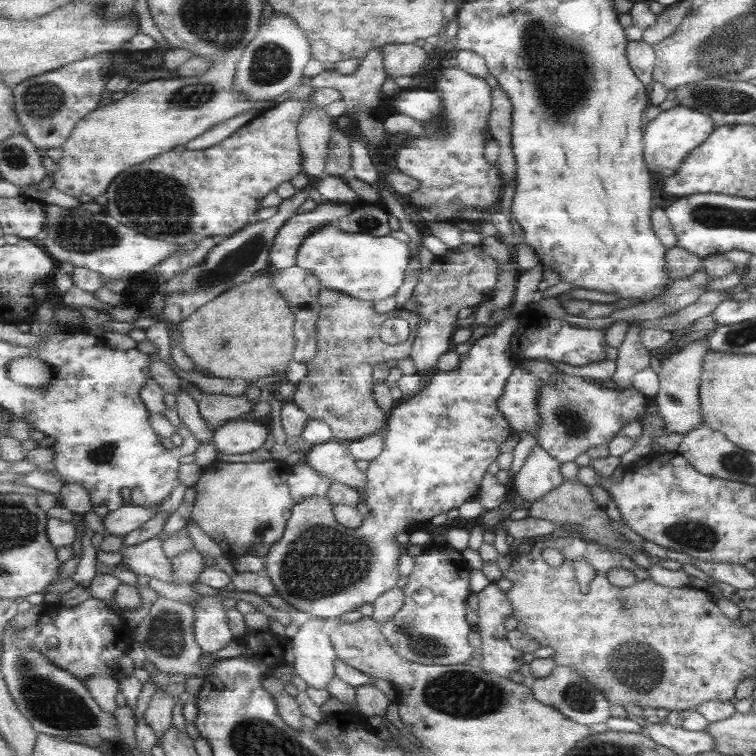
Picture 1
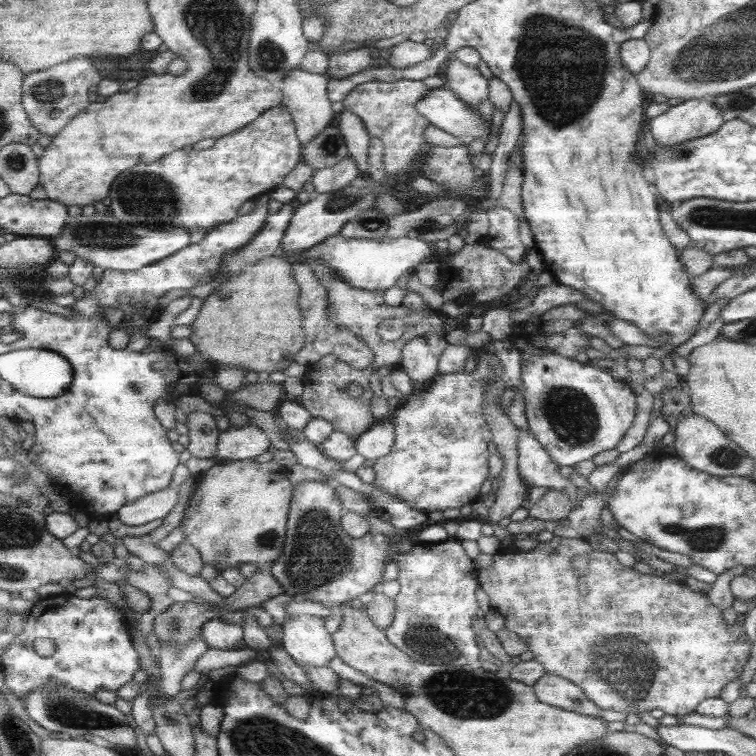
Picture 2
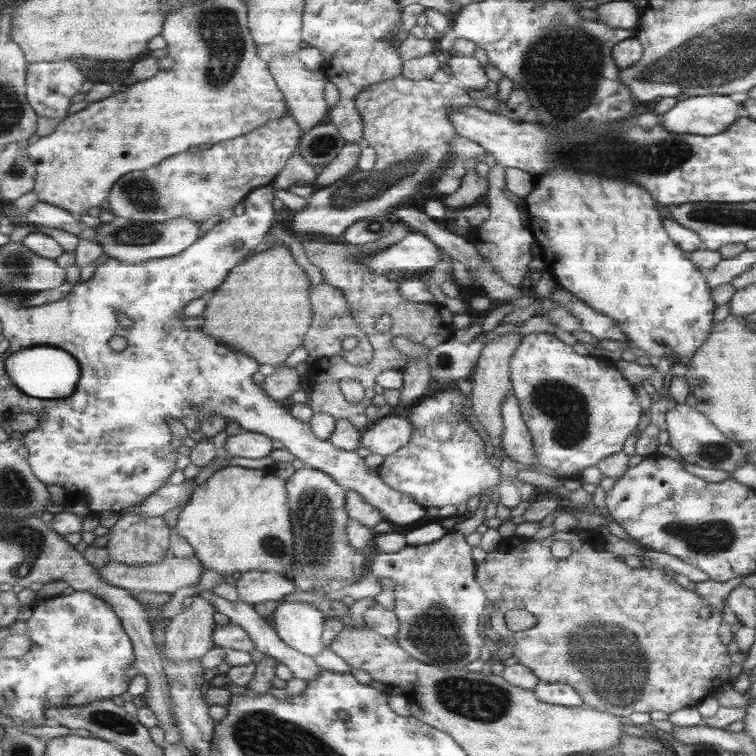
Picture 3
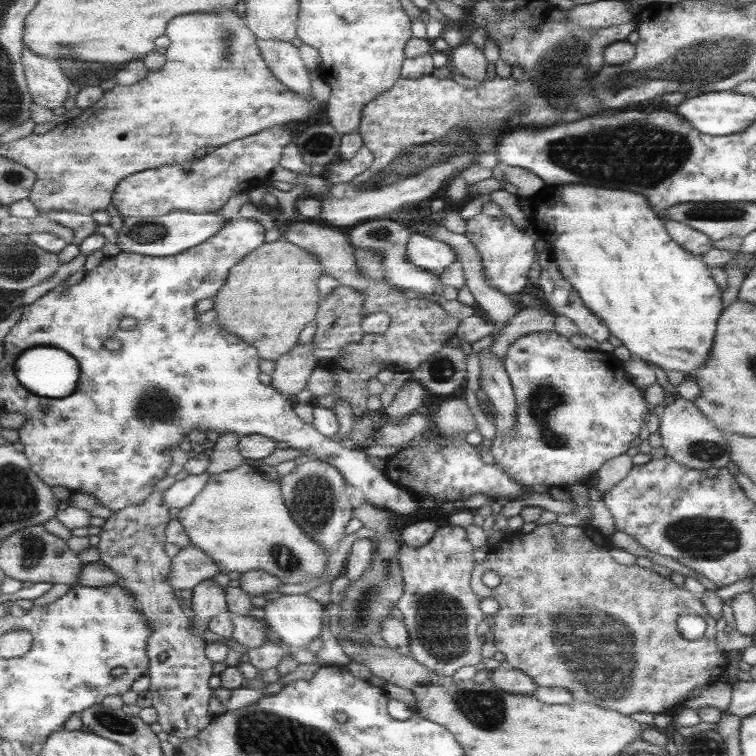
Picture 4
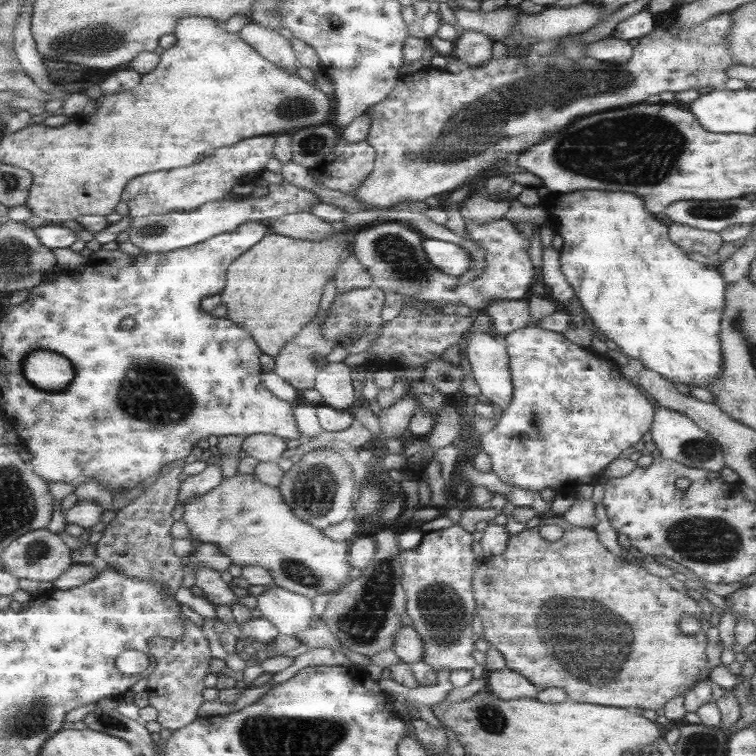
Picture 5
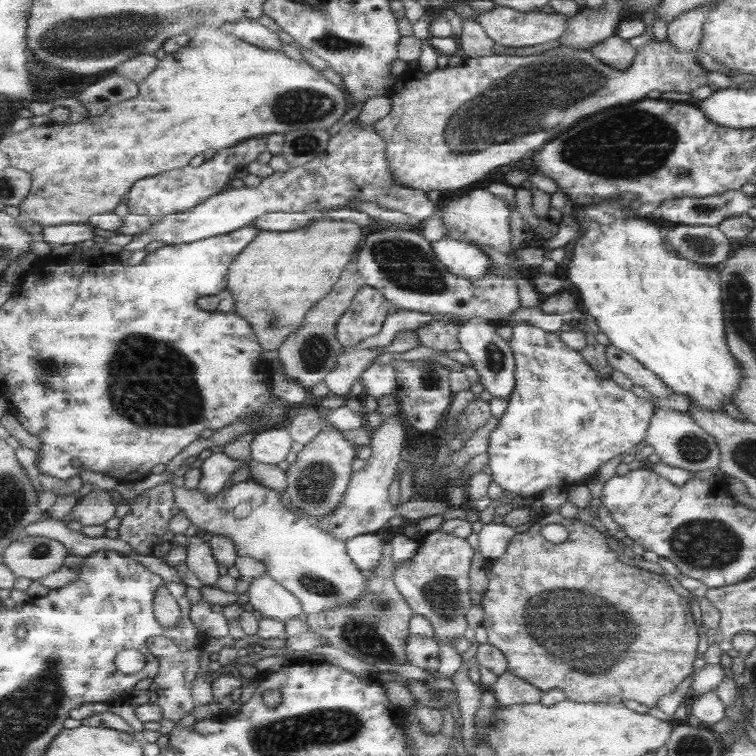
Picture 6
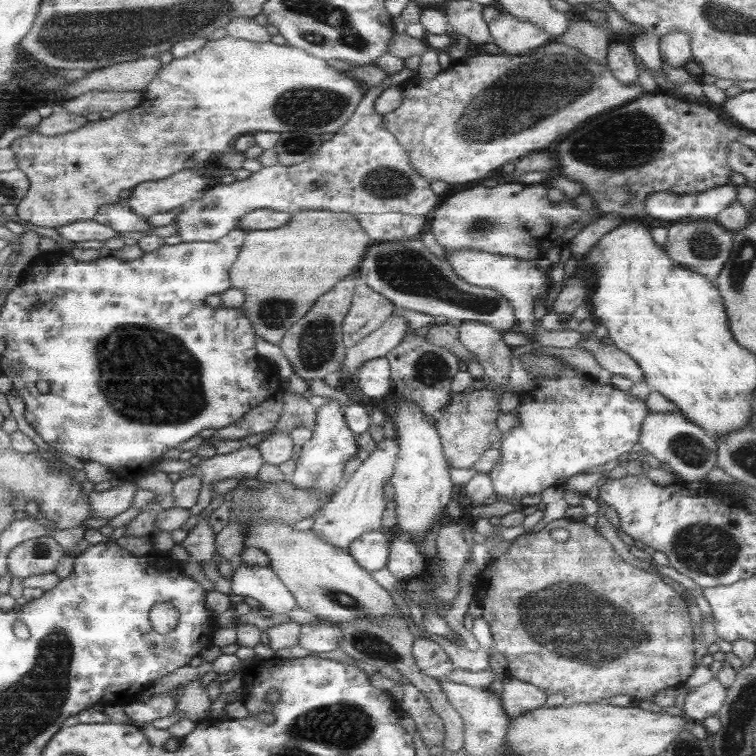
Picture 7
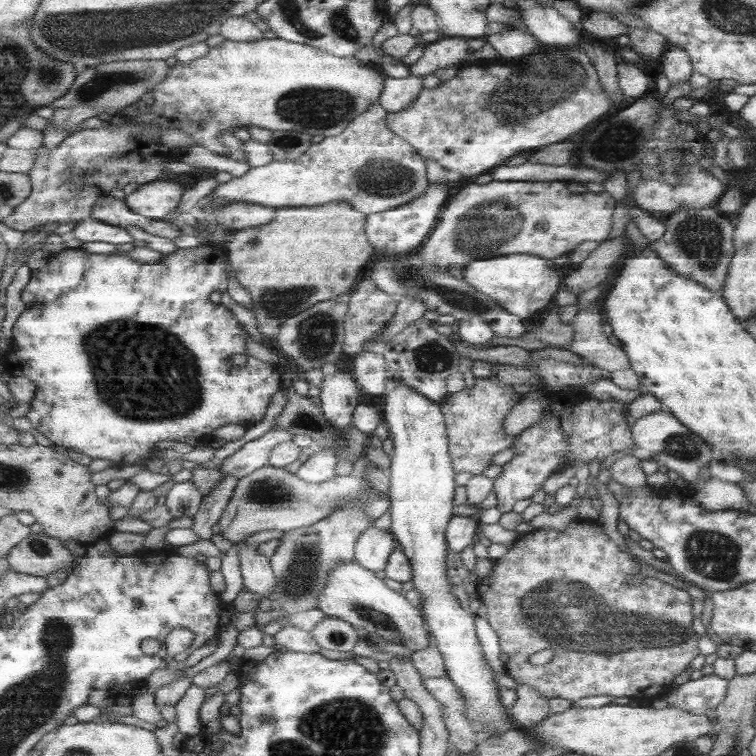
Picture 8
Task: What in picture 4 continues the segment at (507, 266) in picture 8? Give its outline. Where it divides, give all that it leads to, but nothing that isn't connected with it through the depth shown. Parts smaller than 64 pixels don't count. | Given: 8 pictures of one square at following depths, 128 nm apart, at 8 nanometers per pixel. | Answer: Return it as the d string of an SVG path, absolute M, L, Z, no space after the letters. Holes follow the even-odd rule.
M412 233L405 245L406 259L429 274L439 275L456 260L456 254L444 242L427 234ZM553 330L516 338L509 343L502 364L515 396L515 428L513 436L494 436L490 453L503 474L521 487L543 489L585 483L604 462L627 450L652 408L639 394L627 364L608 352L578 350Z

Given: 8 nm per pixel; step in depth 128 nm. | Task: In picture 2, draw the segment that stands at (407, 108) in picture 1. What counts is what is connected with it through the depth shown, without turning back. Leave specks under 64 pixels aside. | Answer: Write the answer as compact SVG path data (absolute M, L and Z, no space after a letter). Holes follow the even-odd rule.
M441 86L431 89L427 94L423 94L421 100L417 102L415 110L428 120L431 126L451 134L458 138L463 144L468 144L477 139L487 142L489 138L489 128L491 128L490 120L485 122L478 117L475 109L472 109L468 104L461 102L449 89Z

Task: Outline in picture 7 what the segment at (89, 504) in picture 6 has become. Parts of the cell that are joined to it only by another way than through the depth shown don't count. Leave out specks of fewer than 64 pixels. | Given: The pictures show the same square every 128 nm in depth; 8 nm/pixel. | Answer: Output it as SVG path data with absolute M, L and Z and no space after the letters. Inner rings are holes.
M129 481L105 492L91 492L89 500L94 517L112 519L119 516L121 512L131 508L137 490L136 482Z

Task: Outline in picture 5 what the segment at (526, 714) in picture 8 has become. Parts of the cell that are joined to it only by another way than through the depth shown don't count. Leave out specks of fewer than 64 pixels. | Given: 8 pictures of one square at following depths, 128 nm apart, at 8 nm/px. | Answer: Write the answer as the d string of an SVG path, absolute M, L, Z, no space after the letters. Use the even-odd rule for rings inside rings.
M506 667L486 673L485 688L499 700L533 699L538 693L532 682Z

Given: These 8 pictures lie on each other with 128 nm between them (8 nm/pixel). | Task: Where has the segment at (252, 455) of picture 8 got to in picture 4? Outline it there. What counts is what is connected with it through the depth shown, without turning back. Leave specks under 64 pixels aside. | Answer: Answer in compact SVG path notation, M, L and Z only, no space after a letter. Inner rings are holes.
M205 472L200 475L188 475L163 492L163 504L169 508L182 509L191 505L197 496L207 487L212 476Z

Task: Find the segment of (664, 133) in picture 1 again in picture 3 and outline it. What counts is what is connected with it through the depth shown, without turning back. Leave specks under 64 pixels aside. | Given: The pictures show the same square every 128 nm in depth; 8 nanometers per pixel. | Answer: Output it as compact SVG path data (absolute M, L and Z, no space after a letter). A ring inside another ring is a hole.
M695 95L677 100L659 116L659 124L673 134L713 136L738 120L740 108L737 97Z

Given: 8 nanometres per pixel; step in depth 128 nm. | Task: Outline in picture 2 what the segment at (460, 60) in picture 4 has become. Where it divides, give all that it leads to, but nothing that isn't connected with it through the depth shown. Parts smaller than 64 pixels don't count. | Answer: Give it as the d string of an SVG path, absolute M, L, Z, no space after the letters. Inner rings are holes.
M458 60L449 61L445 70L444 86L461 102L474 109L488 93L488 80L477 67L467 66Z

